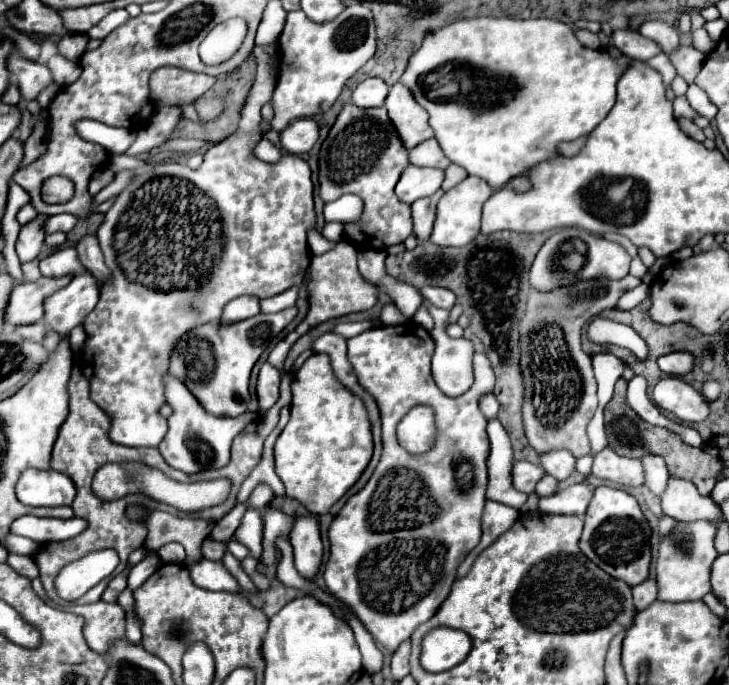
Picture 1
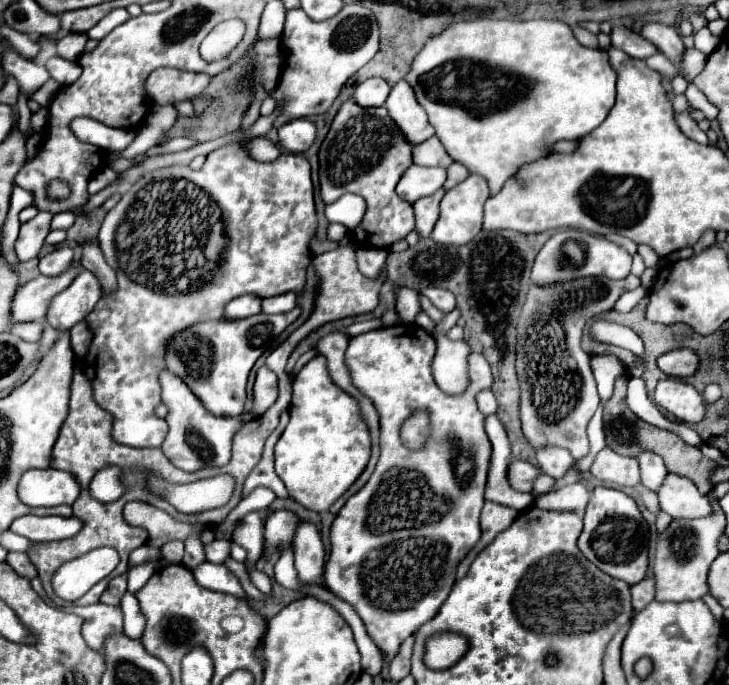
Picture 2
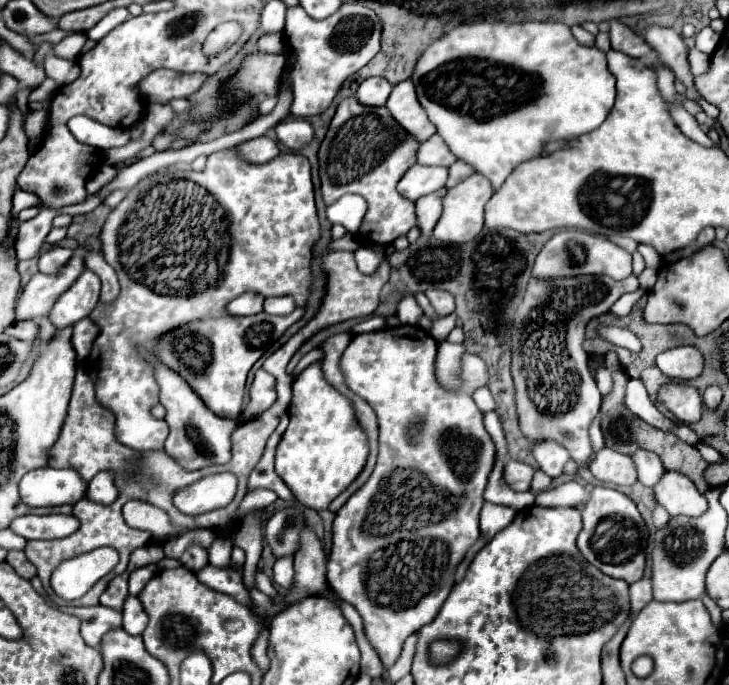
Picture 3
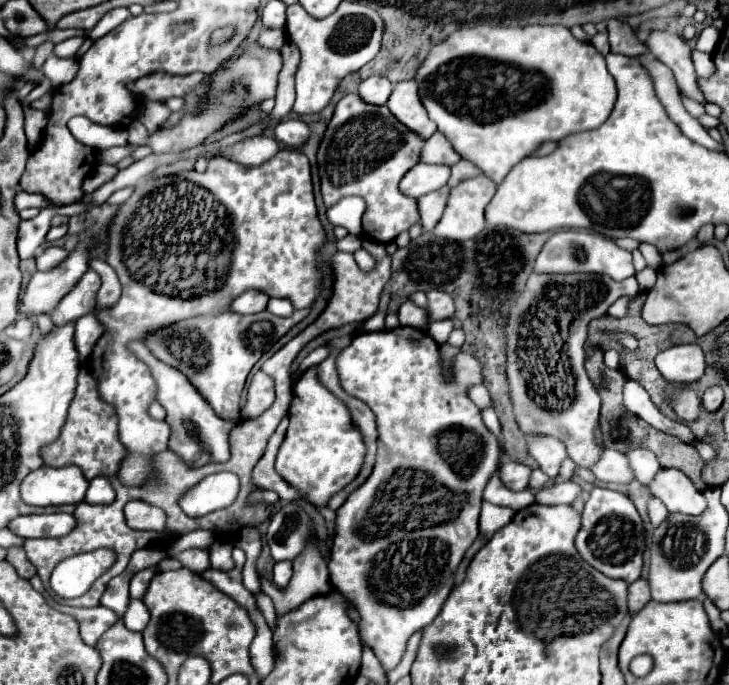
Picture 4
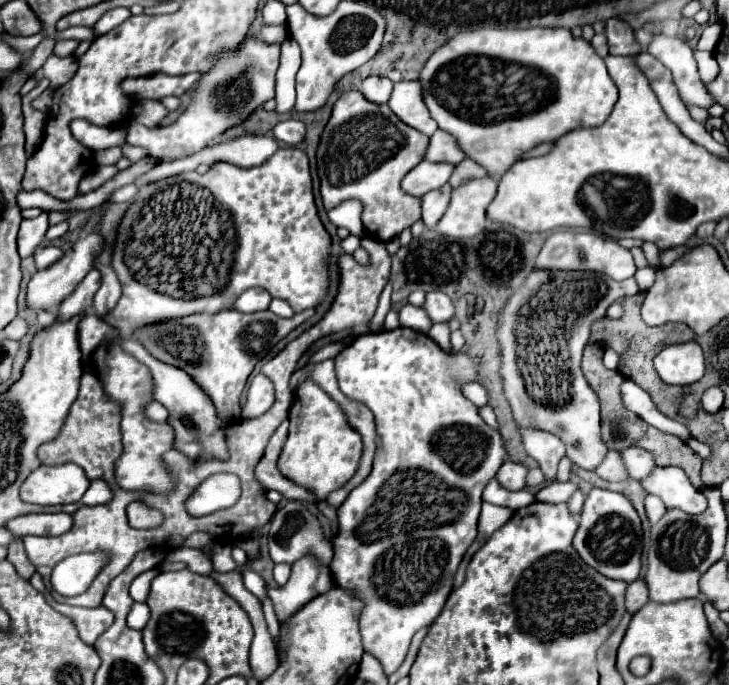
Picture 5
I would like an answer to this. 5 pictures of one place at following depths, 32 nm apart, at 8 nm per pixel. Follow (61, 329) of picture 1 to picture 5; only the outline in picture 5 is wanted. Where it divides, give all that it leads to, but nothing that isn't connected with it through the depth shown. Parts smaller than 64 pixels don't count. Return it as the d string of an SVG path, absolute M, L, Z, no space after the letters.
M92 268L84 276L84 280L76 286L76 290L60 302L60 306L56 310L56 320L58 322L66 322L70 318L86 314L92 308L92 300L94 300L96 290L100 288L100 278L102 276L98 274L98 270Z

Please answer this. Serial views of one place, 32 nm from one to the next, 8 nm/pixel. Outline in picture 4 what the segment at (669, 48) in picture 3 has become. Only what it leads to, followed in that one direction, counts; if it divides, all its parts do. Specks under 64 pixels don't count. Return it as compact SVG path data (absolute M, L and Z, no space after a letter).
M652 30L646 40L650 52L664 62L676 76L678 88L686 98L692 98L700 104L704 104L704 94L698 88L698 76L694 74L694 66L690 60L690 46L676 34L670 34L666 30Z

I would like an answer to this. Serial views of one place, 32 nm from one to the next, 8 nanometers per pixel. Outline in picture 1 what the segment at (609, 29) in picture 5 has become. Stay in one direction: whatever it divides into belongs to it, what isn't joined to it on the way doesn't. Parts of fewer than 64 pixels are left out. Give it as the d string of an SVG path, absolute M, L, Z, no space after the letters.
M630 28L614 30L612 40L614 40L614 46L622 54L626 54L626 56L630 56L634 60L642 60L642 62L646 62L646 60L650 60L650 58L654 58L656 54L662 52L662 48L654 40L644 38L640 32L630 30Z

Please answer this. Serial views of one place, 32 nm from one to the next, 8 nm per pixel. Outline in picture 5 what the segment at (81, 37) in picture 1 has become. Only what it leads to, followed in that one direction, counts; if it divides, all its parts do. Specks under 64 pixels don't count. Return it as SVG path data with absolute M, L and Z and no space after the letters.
M60 40L54 46L54 54L56 56L72 56L74 50L78 48L78 44L80 44L78 40Z

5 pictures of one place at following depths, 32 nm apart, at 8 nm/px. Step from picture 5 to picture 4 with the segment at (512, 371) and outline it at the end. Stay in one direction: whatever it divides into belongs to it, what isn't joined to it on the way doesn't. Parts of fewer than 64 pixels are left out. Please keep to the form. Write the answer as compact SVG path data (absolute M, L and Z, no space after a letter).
M532 274L524 300L514 304L506 326L510 396L514 414L524 434L546 434L564 442L568 456L584 468L592 468L603 445L595 441L594 426L600 412L600 394L584 368L584 342L588 324L626 294L638 294L634 276L616 282L598 274Z

